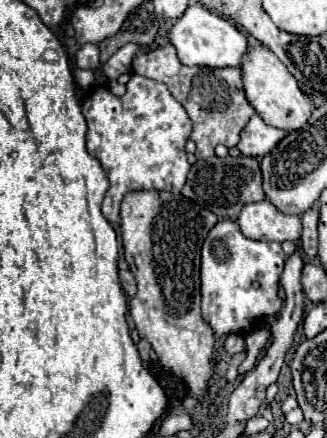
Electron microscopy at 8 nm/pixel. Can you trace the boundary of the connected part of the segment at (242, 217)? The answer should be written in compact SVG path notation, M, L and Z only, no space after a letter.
M267 199L259 203L249 203L241 209L237 217L241 233L257 241L299 241L301 239L301 219L299 215L285 215L277 211Z

